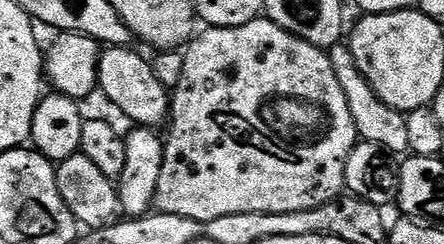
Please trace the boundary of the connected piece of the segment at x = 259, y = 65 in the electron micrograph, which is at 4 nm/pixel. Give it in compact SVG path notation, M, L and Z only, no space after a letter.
M266 16L257 17L249 24L233 28L213 26L204 31L204 34L196 33L186 47L183 54L185 69L181 72L181 84L171 94L169 115L171 135L166 135L165 138L161 180L157 180L154 209L160 214L185 216L194 222L212 224L218 217L236 216L238 213L309 212L340 197L345 190L345 164L353 148L360 141L360 136L353 124L353 112L349 112L349 100L345 100L345 92L341 92L337 72L333 72L330 53L285 32L285 28L281 28Z

